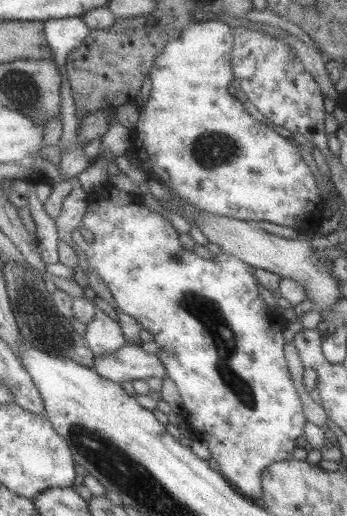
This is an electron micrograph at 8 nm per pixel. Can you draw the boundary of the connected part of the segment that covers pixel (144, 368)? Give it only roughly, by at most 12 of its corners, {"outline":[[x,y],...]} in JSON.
{"outline":[[125,344],[95,356],[92,368],[119,384],[162,379],[167,368],[157,354]]}

